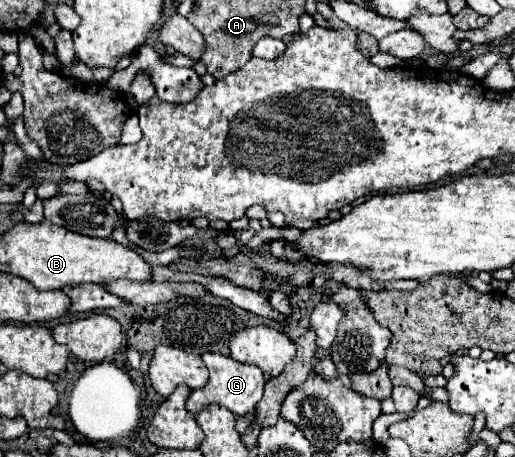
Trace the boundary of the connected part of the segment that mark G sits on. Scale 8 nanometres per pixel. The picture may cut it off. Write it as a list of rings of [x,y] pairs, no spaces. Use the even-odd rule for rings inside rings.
[[[206,353],[206,355],[202,355],[202,361],[210,371],[210,379],[202,389],[192,391],[192,395],[190,395],[188,403],[186,403],[186,407],[192,413],[200,413],[202,409],[206,409],[212,403],[224,405],[236,415],[248,415],[248,413],[252,413],[256,409],[256,403],[262,399],[264,385],[266,385],[266,377],[264,377],[262,369],[258,369],[254,365],[240,363],[240,361],[236,361],[236,359],[228,357],[228,355],[220,355],[220,353]]]

